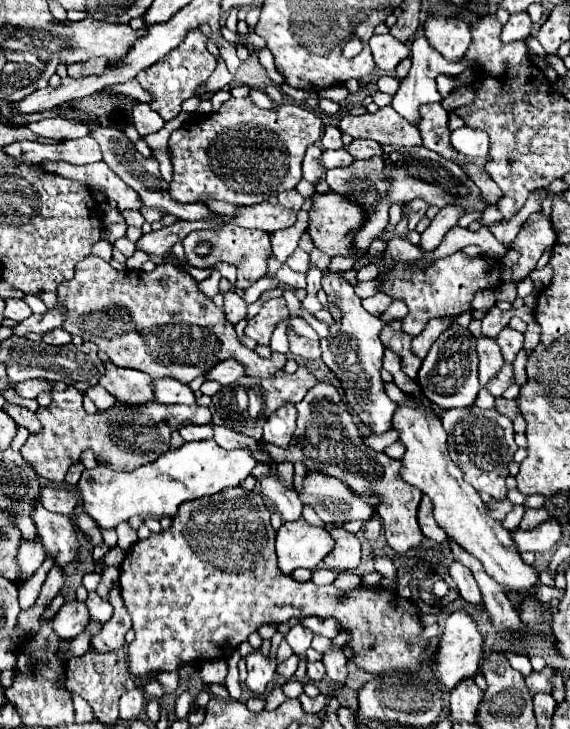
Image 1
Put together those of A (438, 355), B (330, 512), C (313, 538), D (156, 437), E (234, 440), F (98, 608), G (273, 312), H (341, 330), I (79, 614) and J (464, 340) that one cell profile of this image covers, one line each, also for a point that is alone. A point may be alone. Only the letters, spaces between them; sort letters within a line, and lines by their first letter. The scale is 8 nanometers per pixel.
A J
B
C
D
E
F
G
H
I

